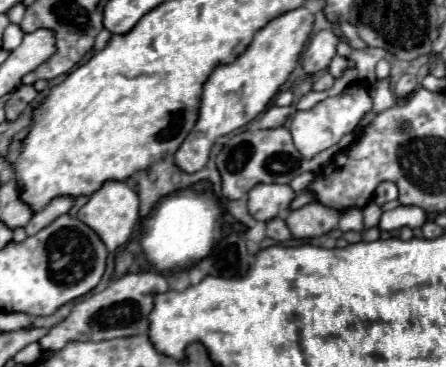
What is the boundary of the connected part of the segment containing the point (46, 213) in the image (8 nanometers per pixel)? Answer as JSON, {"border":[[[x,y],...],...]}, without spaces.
{"border":[[[58,196],[58,198],[54,198],[50,204],[46,204],[44,210],[40,210],[40,212],[36,212],[32,216],[32,220],[26,226],[26,234],[32,236],[32,234],[40,232],[44,226],[52,224],[58,216],[68,214],[72,206],[74,206],[74,198],[70,198],[70,196]]]}

